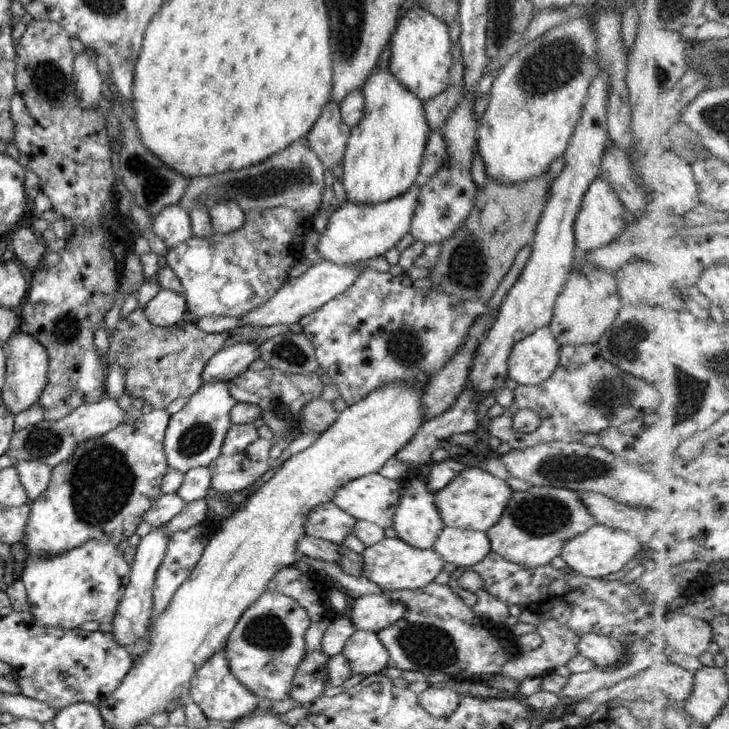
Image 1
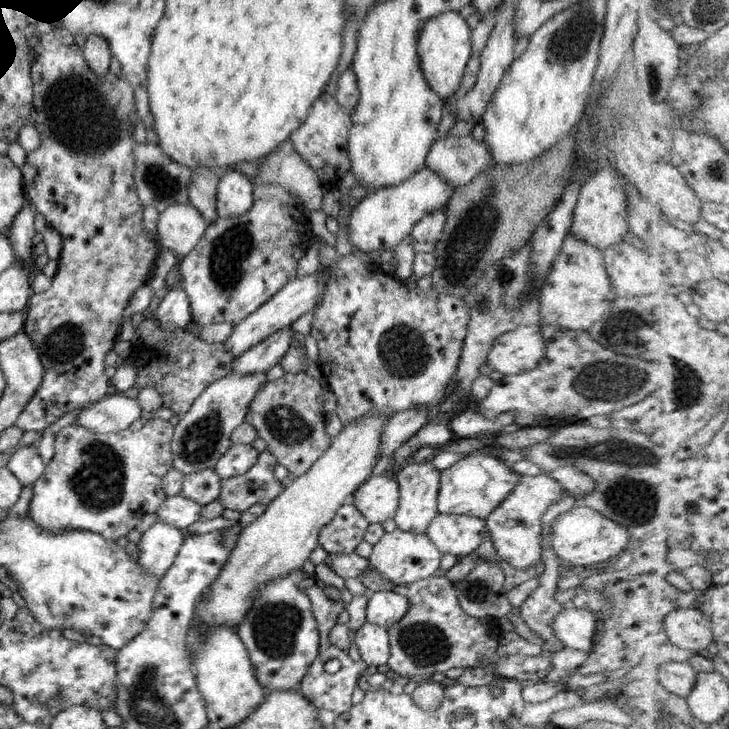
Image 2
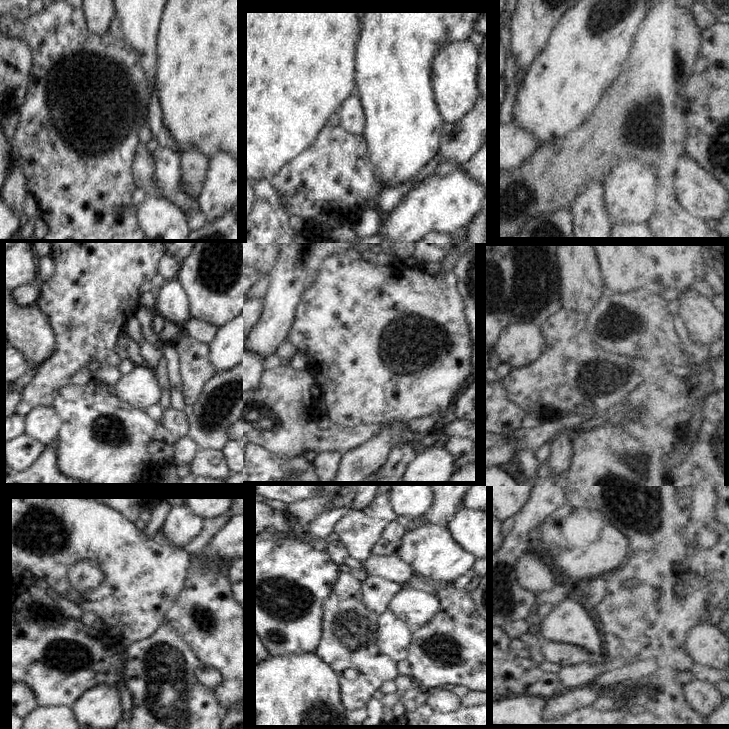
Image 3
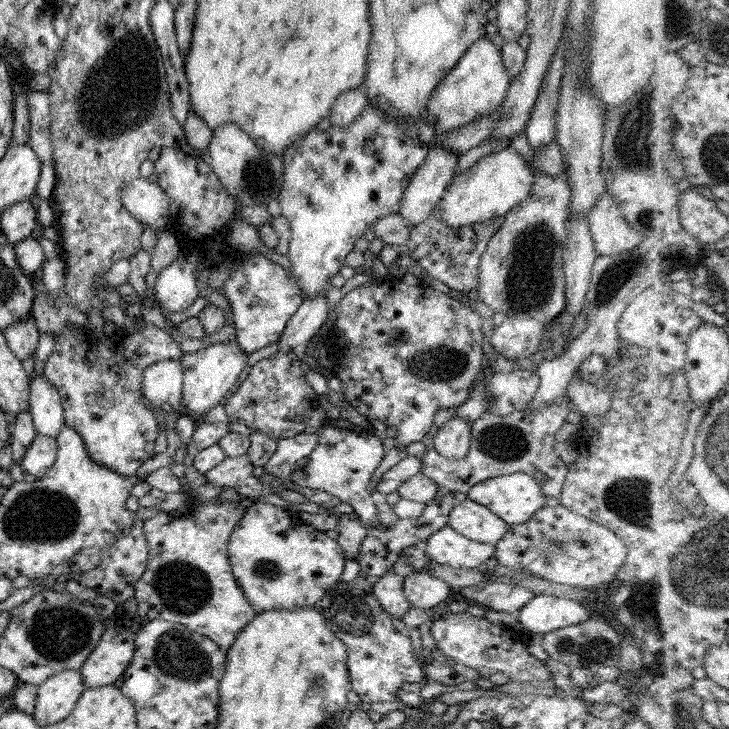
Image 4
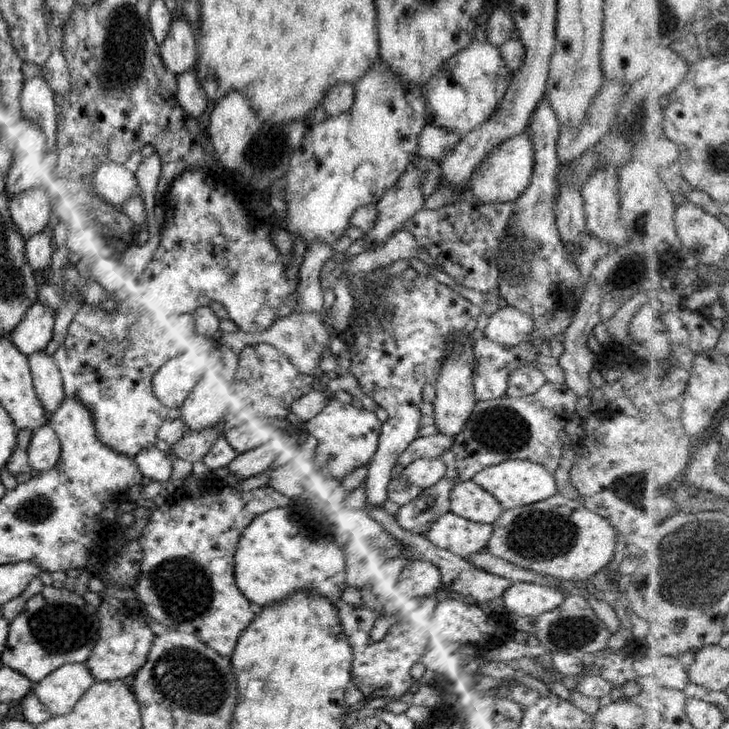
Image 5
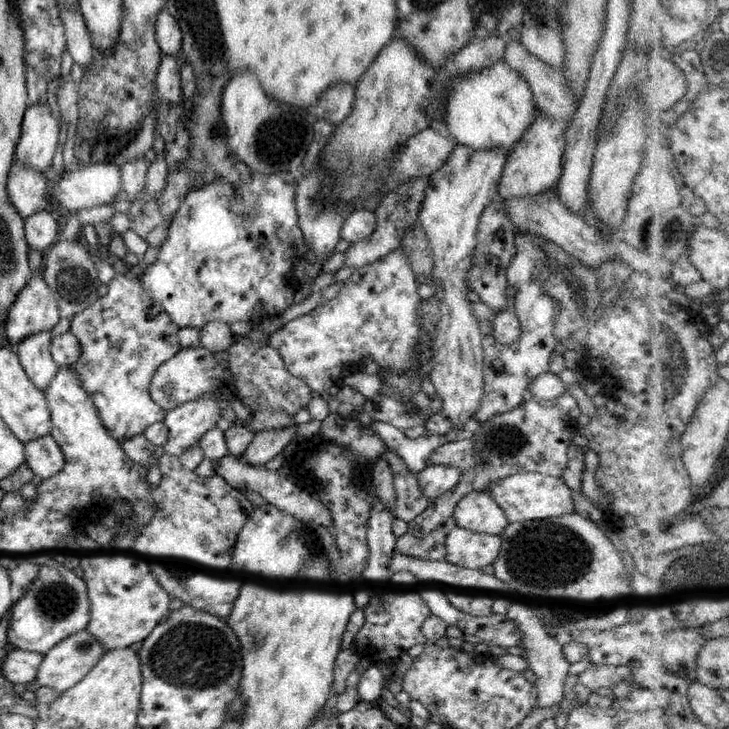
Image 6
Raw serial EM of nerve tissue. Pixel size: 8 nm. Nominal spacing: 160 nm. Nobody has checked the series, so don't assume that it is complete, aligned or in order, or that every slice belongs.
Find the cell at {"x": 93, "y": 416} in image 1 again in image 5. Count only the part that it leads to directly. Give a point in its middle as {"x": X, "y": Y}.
{"x": 173, "y": 383}

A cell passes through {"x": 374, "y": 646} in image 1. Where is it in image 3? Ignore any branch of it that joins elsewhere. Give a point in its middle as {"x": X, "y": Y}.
{"x": 393, "y": 635}

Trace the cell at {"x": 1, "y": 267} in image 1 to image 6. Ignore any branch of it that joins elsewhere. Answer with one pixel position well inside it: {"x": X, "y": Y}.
{"x": 28, "y": 190}

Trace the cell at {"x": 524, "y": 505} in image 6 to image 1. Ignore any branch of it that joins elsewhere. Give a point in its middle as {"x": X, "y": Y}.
{"x": 472, "y": 504}

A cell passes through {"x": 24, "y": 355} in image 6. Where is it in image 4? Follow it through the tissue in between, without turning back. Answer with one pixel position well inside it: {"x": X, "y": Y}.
{"x": 45, "y": 405}

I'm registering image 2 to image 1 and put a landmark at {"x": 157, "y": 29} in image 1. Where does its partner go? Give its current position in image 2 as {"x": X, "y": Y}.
{"x": 156, "y": 27}

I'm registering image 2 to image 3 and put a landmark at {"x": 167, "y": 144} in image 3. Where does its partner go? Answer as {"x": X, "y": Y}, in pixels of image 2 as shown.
{"x": 176, "y": 154}

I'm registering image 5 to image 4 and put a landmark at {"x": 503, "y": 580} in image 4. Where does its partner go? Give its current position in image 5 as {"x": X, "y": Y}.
{"x": 494, "y": 570}

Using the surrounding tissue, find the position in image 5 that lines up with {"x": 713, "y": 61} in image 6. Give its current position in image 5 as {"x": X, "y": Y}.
{"x": 709, "y": 53}

